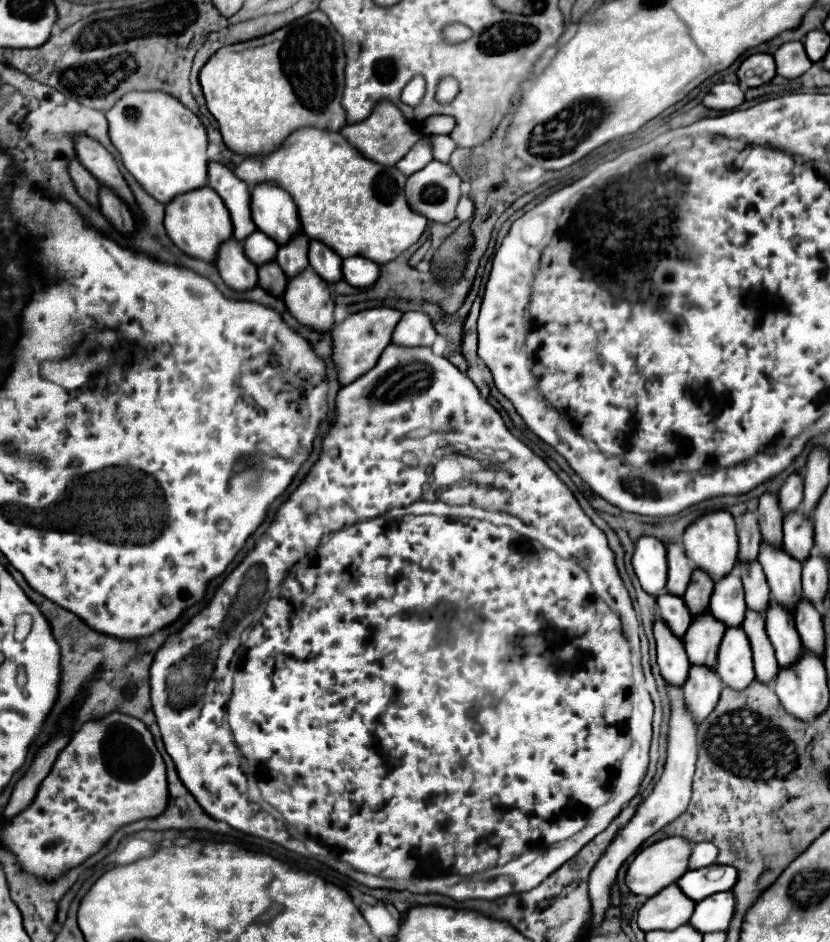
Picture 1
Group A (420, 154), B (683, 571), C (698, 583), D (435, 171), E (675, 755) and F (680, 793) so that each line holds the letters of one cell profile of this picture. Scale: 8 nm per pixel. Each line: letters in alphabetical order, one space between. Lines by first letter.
A
B
C
D
E F

